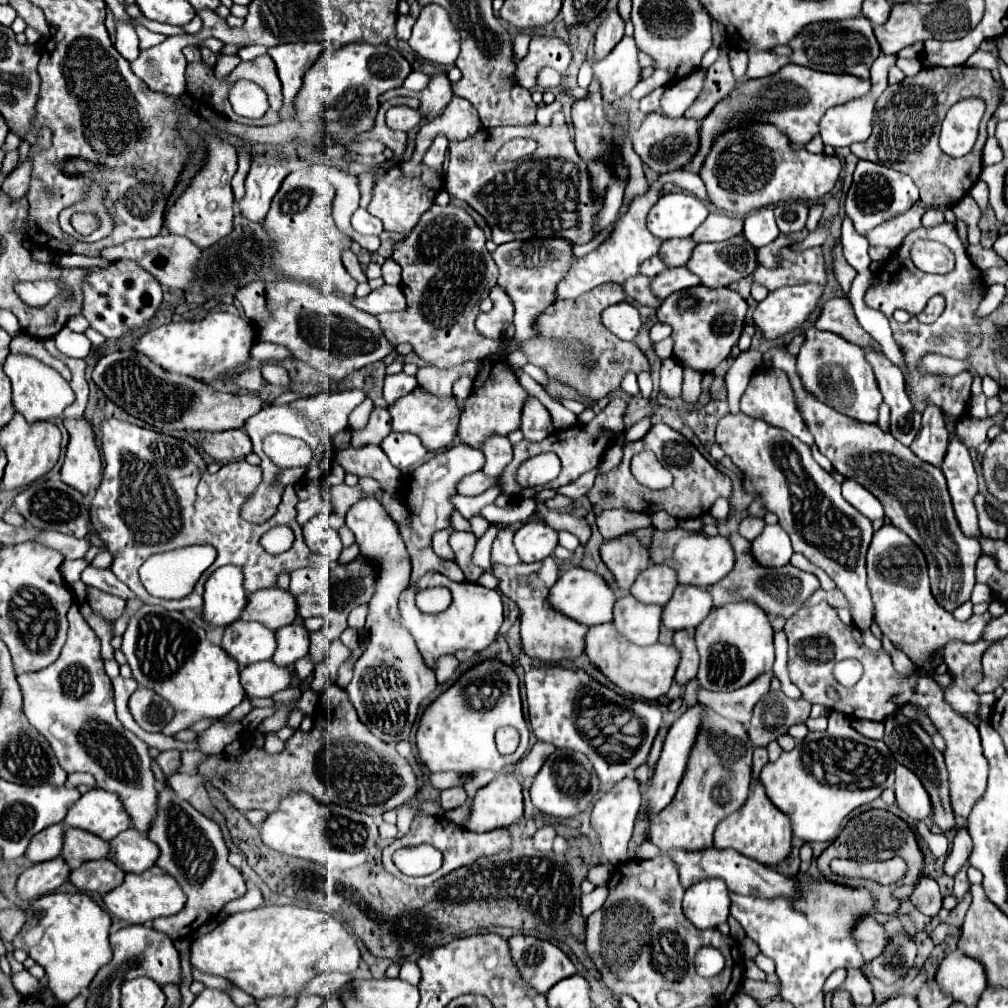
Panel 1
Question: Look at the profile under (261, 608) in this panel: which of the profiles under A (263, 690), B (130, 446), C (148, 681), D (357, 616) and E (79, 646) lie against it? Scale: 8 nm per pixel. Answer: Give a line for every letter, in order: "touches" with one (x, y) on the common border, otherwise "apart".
A: apart
B: touches (261, 588)
C: apart
D: apart
E: apart

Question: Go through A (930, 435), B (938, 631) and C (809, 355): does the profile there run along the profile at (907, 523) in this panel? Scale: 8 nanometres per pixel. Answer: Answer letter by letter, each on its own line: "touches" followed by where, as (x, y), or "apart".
A: touches (922, 460)
B: touches (925, 561)
C: touches (824, 402)

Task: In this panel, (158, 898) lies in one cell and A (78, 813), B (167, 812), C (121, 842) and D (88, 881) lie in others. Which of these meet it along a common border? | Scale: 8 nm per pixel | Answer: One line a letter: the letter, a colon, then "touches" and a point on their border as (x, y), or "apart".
A: apart
B: touches (182, 890)
C: touches (141, 872)
D: touches (117, 886)

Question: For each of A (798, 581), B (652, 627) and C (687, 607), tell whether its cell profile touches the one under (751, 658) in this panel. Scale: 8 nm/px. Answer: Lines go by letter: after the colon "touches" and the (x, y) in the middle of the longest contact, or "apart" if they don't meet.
A: touches (743, 600)
B: apart
C: touches (705, 618)

